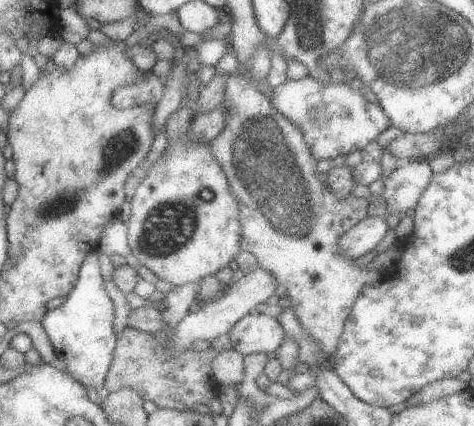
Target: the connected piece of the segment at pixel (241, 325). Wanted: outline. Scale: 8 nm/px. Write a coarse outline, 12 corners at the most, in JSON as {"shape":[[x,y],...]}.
{"shape":[[271,311],[239,319],[227,335],[245,356],[274,353],[285,331]]}

